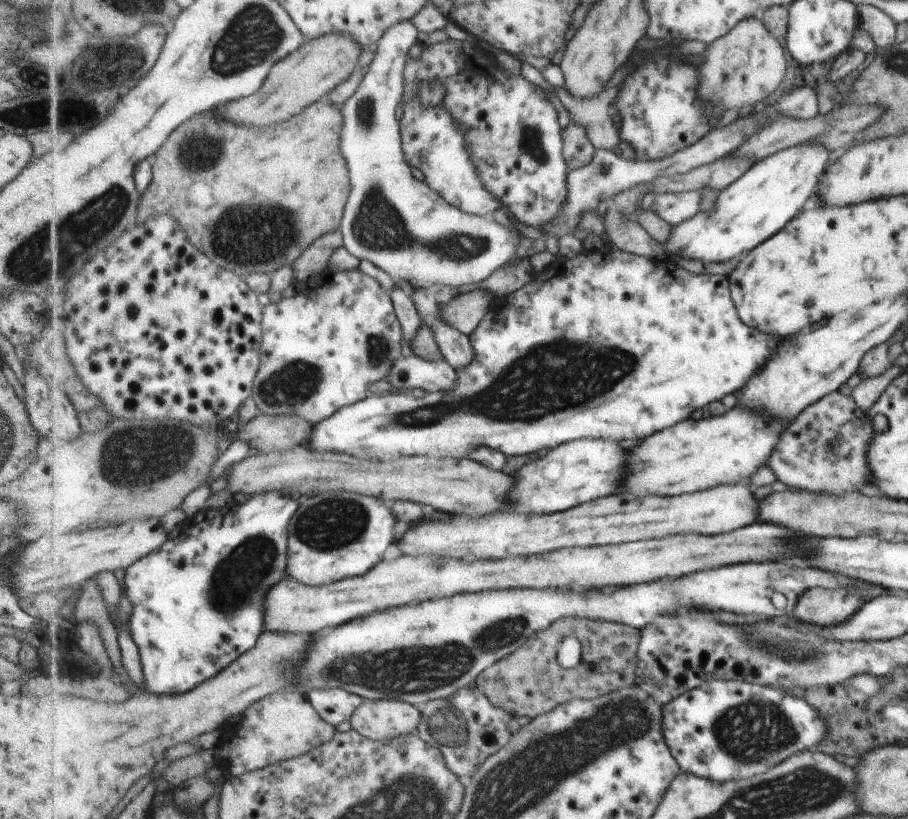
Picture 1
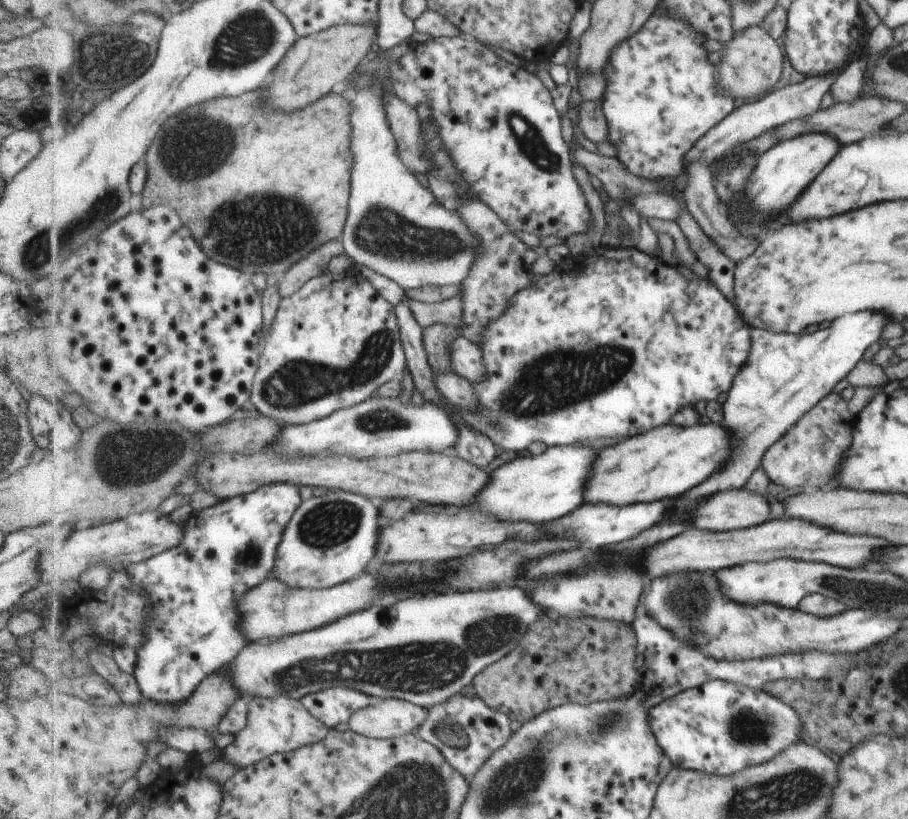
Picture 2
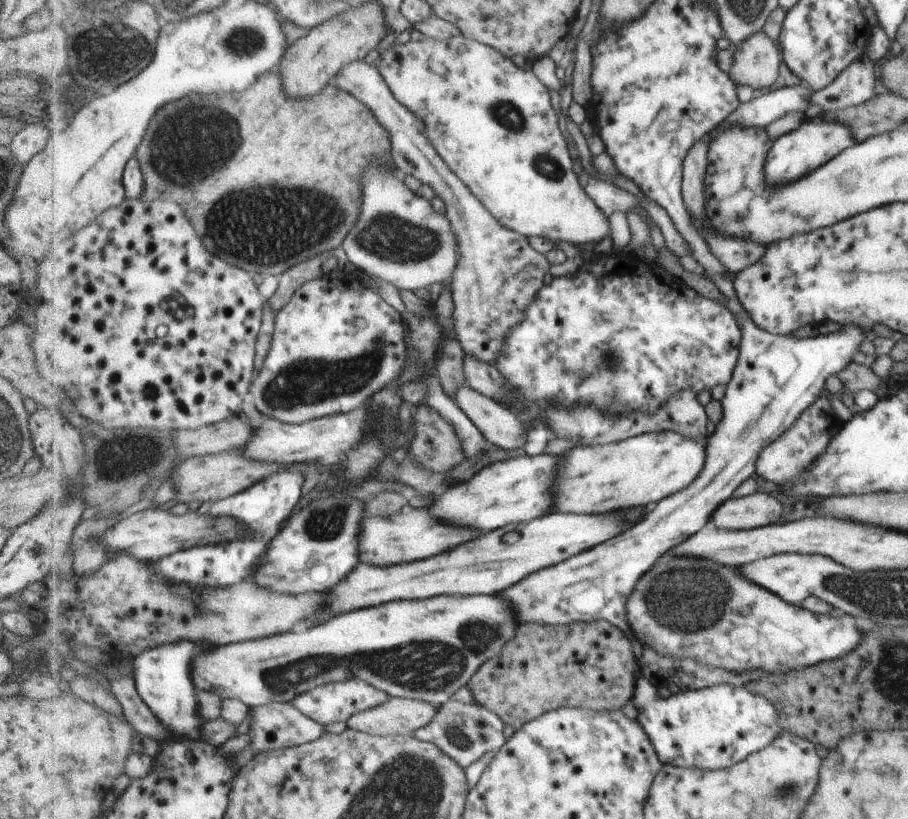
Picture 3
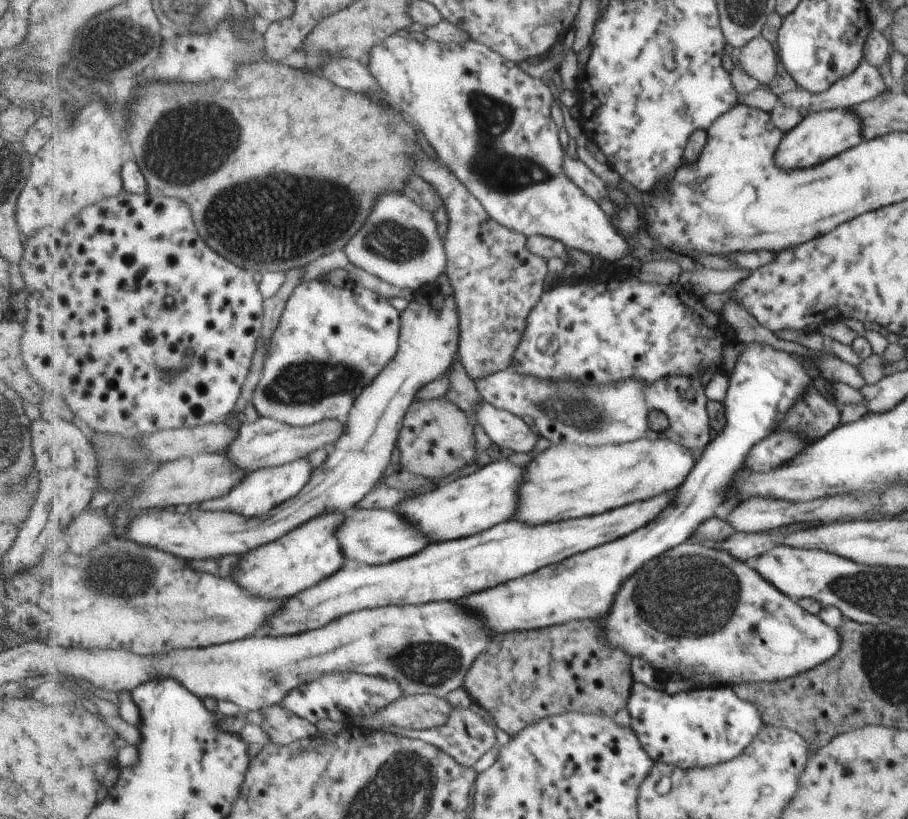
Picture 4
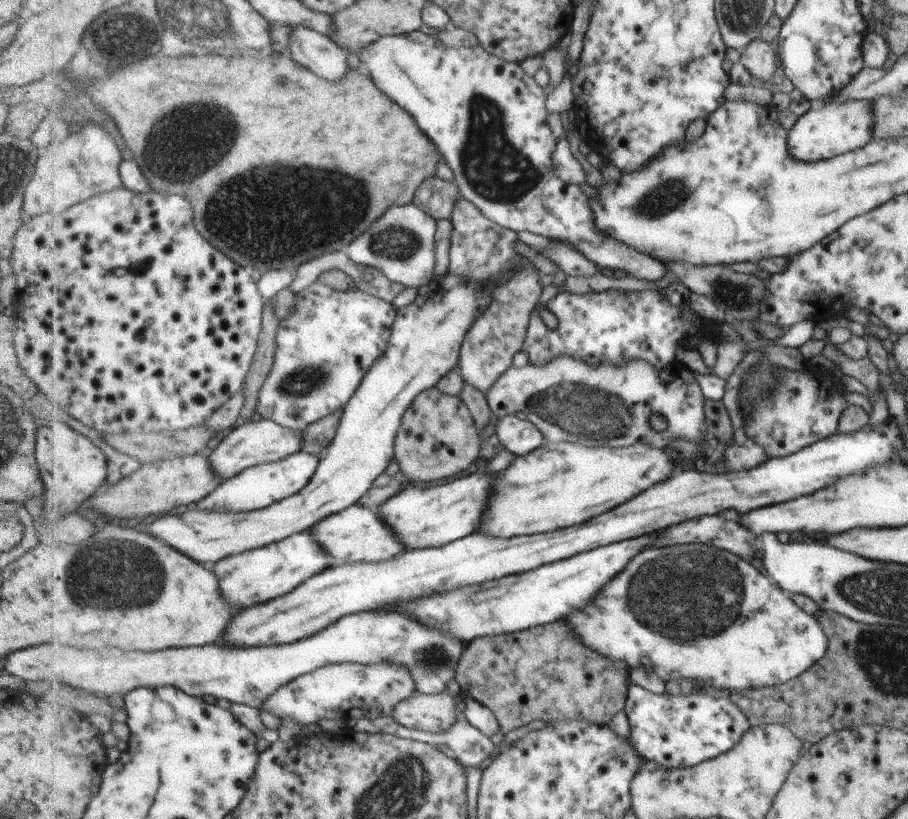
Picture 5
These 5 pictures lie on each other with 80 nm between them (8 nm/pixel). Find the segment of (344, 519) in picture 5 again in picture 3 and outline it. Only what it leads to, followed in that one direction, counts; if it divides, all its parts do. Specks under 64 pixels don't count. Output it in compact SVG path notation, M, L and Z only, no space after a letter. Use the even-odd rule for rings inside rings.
M407 503L391 516L367 515L367 519L364 520L364 534L360 536L360 556L363 562L369 562L373 566L395 566L441 554L451 546L459 546L475 536L479 536L479 532L439 524L427 509L413 508Z

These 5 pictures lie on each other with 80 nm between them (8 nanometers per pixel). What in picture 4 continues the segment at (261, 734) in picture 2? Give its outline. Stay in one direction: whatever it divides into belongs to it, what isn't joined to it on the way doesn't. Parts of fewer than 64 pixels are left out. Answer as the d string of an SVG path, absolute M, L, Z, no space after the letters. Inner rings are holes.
M279 705L270 706L261 713L265 716L261 728L269 735L269 743L290 745L319 734L315 724Z

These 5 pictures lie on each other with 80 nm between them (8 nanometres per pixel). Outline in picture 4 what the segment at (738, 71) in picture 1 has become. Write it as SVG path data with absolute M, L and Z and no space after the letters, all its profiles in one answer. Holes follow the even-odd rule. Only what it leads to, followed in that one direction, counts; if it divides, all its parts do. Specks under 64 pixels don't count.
M761 36L752 38L735 54L741 70L755 78L759 86L767 86L769 82L775 80L777 56L768 40Z

